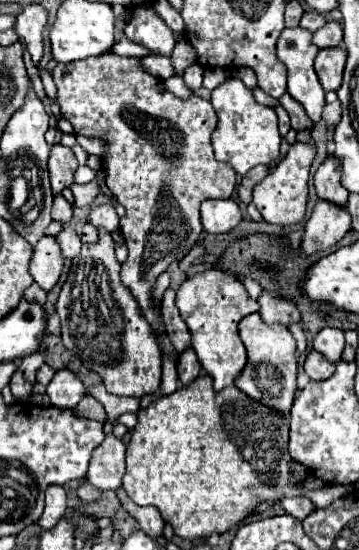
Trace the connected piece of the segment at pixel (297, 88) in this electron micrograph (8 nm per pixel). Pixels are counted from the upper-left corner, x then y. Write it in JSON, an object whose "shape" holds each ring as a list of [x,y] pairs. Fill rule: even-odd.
{"shape":[[[285,28],[277,40],[277,56],[287,68],[287,92],[305,108],[307,116],[317,122],[321,120],[321,112],[325,106],[325,90],[317,80],[317,74],[313,70],[313,60],[317,56],[319,48],[311,42],[311,32],[303,28]]]}

